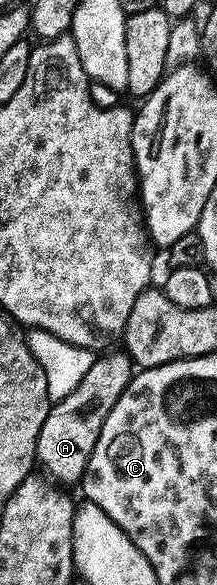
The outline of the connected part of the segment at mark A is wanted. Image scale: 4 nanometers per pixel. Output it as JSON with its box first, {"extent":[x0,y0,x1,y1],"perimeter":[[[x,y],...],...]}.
{"extent":[36,351,133,487],"perimeter":[[[107,351],[102,355],[96,356],[93,367],[89,367],[89,371],[85,374],[85,379],[81,379],[81,383],[77,383],[77,388],[74,389],[73,395],[65,395],[65,399],[52,404],[49,415],[41,427],[41,435],[37,435],[36,462],[41,466],[41,469],[43,465],[44,470],[42,469],[42,472],[52,482],[58,483],[60,486],[71,487],[74,481],[75,484],[82,482],[83,473],[89,463],[89,455],[93,455],[93,447],[97,447],[97,439],[99,438],[101,427],[105,423],[109,411],[113,411],[113,403],[117,403],[117,399],[121,399],[125,387],[133,376],[133,362],[129,354],[125,351],[118,351],[119,353],[111,352],[115,351]]]}

